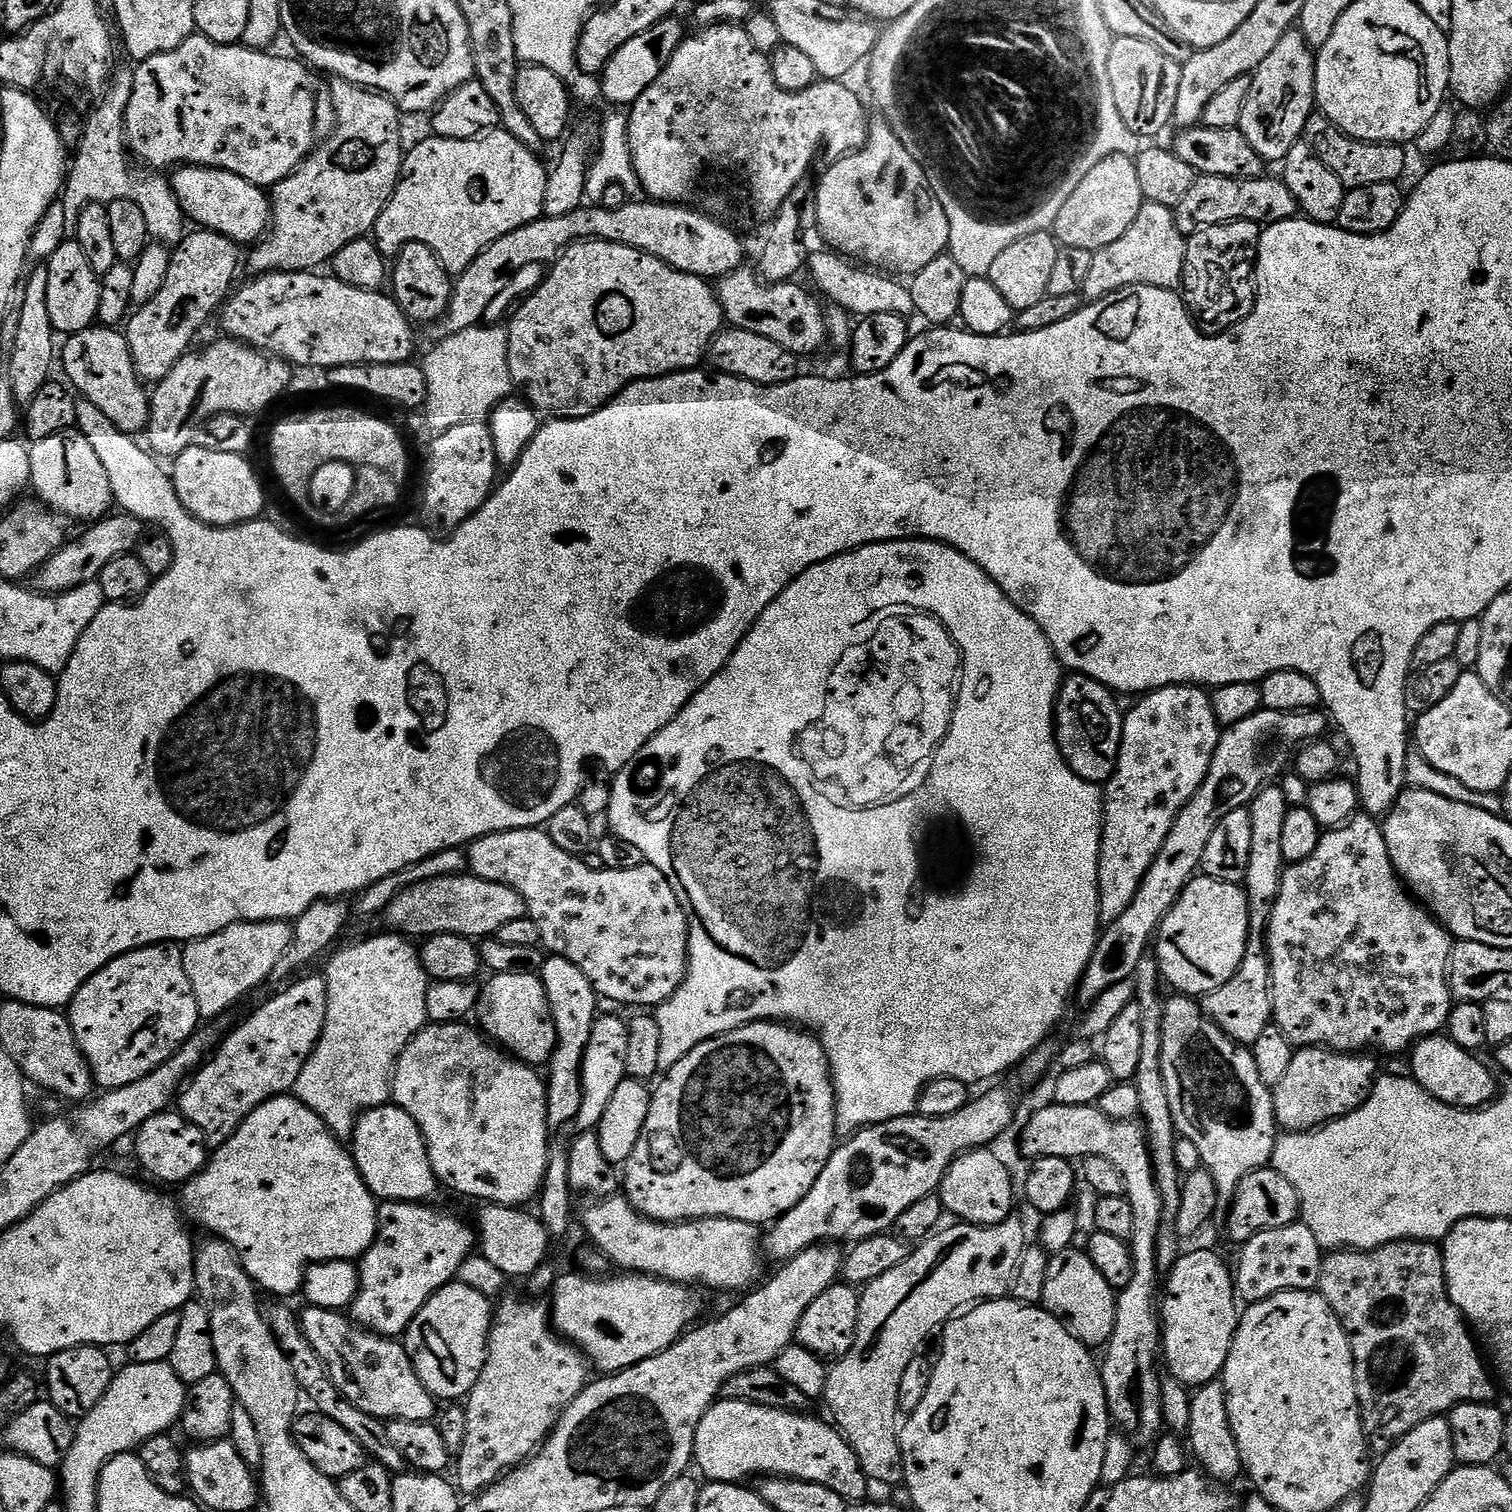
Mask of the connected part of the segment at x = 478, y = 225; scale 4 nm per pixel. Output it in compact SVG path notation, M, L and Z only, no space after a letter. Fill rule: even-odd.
M493 130L475 140L447 140L429 135L429 140L411 145L404 157L404 171L390 198L382 210L374 229L378 250L386 258L395 258L408 244L425 244L439 258L450 274L459 274L489 248L498 238L539 220L544 215L544 199L549 169L539 160L537 153L518 142L506 131Z

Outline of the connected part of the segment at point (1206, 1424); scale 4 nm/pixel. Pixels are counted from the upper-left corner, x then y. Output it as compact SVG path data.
M1214 1379L1208 1384L1195 1389L1191 1393L1192 1405L1190 1406L1190 1426L1186 1433L1186 1444L1190 1449L1190 1456L1193 1461L1198 1463L1199 1471L1218 1484L1225 1486L1231 1485L1231 1480L1236 1480L1244 1472L1242 1454L1238 1450L1238 1442L1234 1438L1234 1430L1230 1430L1230 1414L1226 1414L1226 1394L1224 1393L1223 1383L1219 1379Z

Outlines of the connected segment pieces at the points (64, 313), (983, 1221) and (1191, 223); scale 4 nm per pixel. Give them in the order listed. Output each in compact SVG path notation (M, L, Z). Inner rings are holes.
M65 240L64 244L54 250L51 257L46 260L48 269L48 281L46 282L46 310L50 310L50 322L57 333L71 334L81 332L93 327L98 320L98 298L100 297L101 277L90 266L82 246L78 246L75 240Z
M978 1148L956 1157L956 1161L946 1170L938 1195L944 1203L944 1211L949 1217L965 1224L977 1224L989 1228L1002 1223L1013 1215L1012 1199L1018 1192L1012 1189L1012 1176L1008 1168L988 1148Z
M1265 174L1258 178L1226 178L1225 176L1197 175L1194 186L1180 205L1175 208L1176 225L1185 238L1193 236L1210 226L1229 224L1230 222L1254 222L1261 226L1277 224L1283 220L1296 220L1298 209L1294 194L1284 185L1283 179L1271 180Z

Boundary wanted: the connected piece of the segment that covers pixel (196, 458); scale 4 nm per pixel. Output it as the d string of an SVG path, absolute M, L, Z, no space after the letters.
M195 446L182 450L182 454L171 461L170 475L184 509L195 520L211 524L213 528L233 528L236 524L247 524L257 519L263 513L260 511L264 508L264 488L255 470L246 461L244 456L238 454L222 454L218 450L202 450Z

